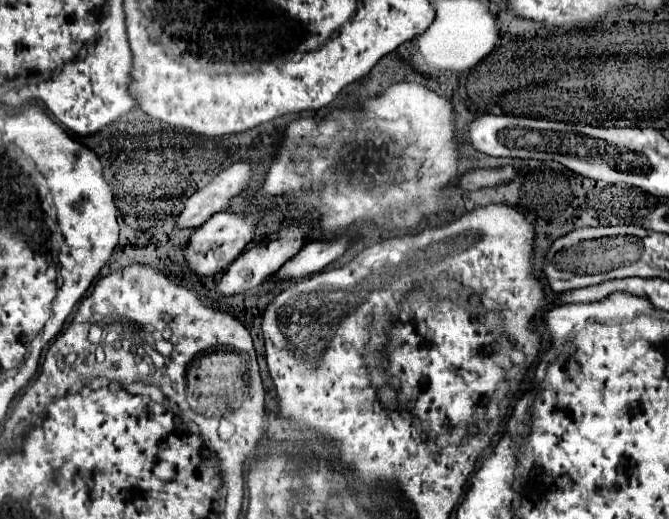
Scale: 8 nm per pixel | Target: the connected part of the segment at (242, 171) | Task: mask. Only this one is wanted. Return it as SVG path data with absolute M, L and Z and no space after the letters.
M237 162L219 176L213 178L205 188L197 190L185 204L179 216L181 228L201 226L213 214L225 210L233 198L237 198L253 178L253 166L247 162Z

